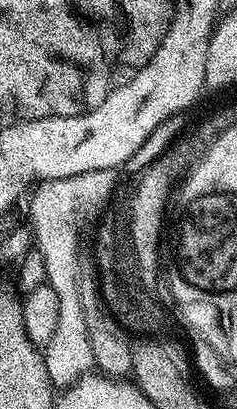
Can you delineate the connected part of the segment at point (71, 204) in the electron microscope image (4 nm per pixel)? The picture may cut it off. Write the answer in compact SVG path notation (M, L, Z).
M98 169L90 173L82 173L74 177L58 177L57 179L39 180L31 188L32 200L28 203L28 215L32 218L30 230L34 236L35 250L42 253L46 261L46 281L54 289L58 297L58 329L54 329L54 337L42 349L46 361L46 373L50 377L53 388L63 389L71 387L83 375L89 374L94 367L94 353L90 353L90 336L86 333L86 324L82 318L82 311L76 311L76 302L82 297L59 297L60 293L82 293L78 285L78 277L82 270L82 264L76 260L76 214L83 207L88 207L92 199L108 199L112 190L116 187L117 172L113 169Z

